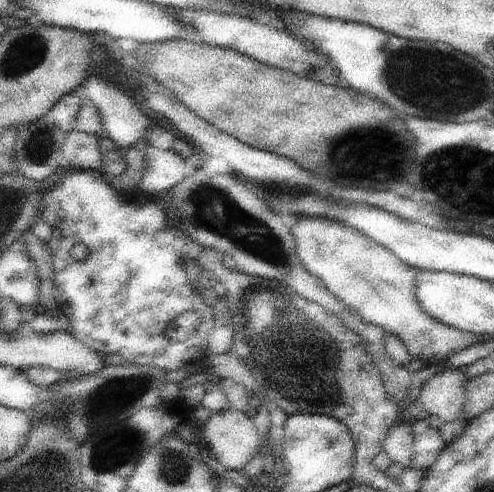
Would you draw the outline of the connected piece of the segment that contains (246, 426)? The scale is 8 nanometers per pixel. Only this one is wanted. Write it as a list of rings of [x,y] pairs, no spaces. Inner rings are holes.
[[[231,407],[224,411],[217,411],[203,427],[203,435],[207,440],[207,457],[214,457],[218,463],[228,470],[240,471],[252,461],[259,452],[261,439],[254,425],[253,419],[248,418],[245,412]]]

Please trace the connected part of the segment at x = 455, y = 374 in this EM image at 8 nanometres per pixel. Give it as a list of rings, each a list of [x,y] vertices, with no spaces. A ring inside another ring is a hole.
[[[450,368],[438,372],[424,382],[418,402],[444,423],[462,418],[466,401],[466,376],[461,369]]]

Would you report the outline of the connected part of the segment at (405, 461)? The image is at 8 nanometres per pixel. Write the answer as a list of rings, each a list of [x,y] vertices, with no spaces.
[[[399,421],[384,440],[382,451],[404,469],[411,468],[415,454],[415,439],[411,424]]]

